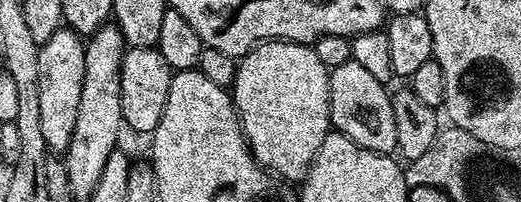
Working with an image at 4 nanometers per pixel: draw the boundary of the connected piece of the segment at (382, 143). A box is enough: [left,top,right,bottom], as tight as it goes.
[328,60,398,153]

